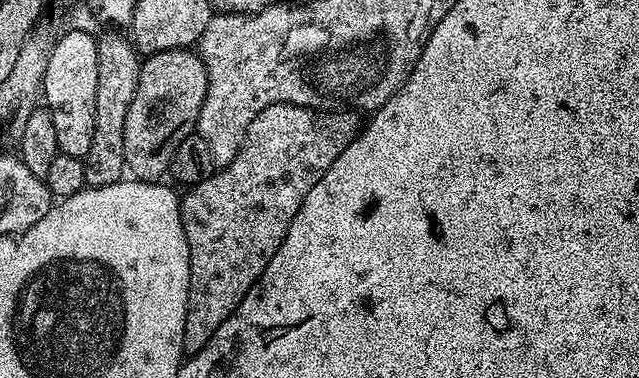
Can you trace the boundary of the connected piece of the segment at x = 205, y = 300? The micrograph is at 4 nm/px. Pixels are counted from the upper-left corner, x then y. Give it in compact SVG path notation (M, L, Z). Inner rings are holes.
M291 103L268 105L268 109L264 109L259 113L252 121L252 125L248 125L246 136L234 160L228 166L215 170L214 174L209 175L204 181L193 184L187 190L190 192L181 196L182 228L186 234L188 249L190 250L190 292L188 293L188 305L186 306L186 316L184 317L184 341L182 342L183 352L187 356L196 354L200 349L204 349L204 345L208 345L212 333L216 333L216 329L220 329L223 321L237 309L243 297L254 288L255 281L264 273L268 261L272 261L276 249L280 249L280 245L288 233L288 225L292 225L292 217L296 217L304 197L308 197L308 189L312 189L312 185L316 185L316 181L320 181L320 177L324 177L324 173L328 173L332 161L336 161L336 157L340 157L340 153L344 153L344 149L348 149L348 145L357 137L360 130L360 122L358 123L357 117L359 118L350 109L313 111L310 107L301 107Z

